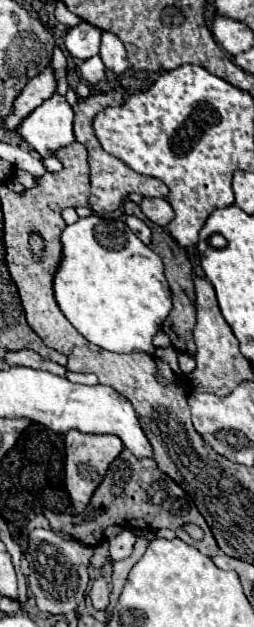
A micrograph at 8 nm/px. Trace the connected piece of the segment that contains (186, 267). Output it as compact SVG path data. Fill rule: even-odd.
M144 218L146 224L150 226L152 230L152 250L164 260L164 270L166 270L166 280L170 284L170 290L172 290L172 298L174 298L174 308L172 312L168 314L162 330L170 336L172 340L172 346L180 352L186 352L186 354L194 354L196 352L196 344L192 340L192 328L196 324L196 310L194 310L194 302L196 302L196 296L194 296L194 280L192 280L192 266L190 266L190 260L186 258L186 252L174 242L174 252L172 252L172 244L170 244L170 238L166 236L166 230L160 228L158 224L150 222L148 218Z

